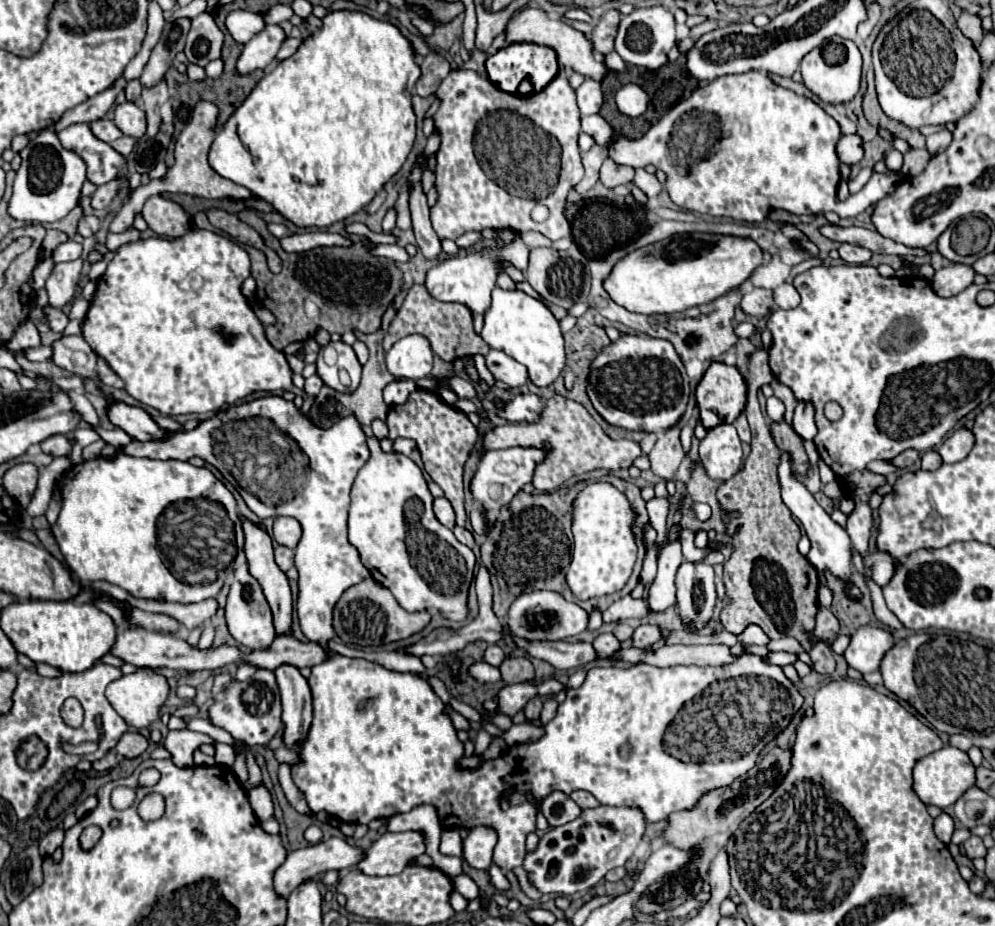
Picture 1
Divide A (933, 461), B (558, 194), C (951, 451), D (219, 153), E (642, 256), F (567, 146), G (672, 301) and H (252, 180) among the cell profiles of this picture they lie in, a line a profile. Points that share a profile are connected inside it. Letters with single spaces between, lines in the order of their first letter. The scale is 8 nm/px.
A
B F
C
D H
E G

